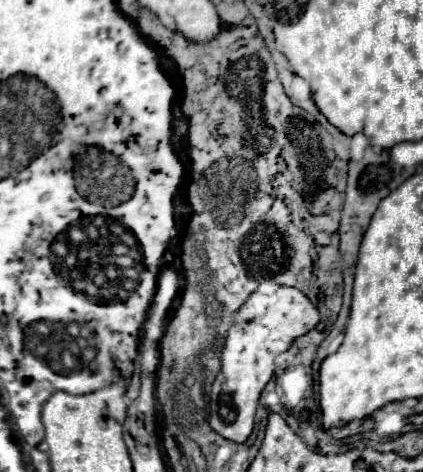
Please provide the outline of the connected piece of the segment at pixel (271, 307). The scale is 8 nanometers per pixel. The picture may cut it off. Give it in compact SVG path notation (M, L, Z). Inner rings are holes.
M278 287L274 293L254 291L238 309L234 323L226 333L222 349L222 367L210 391L210 425L222 437L244 443L254 427L254 413L260 391L274 373L274 359L286 351L292 341L308 333L320 321L318 309L296 287Z

